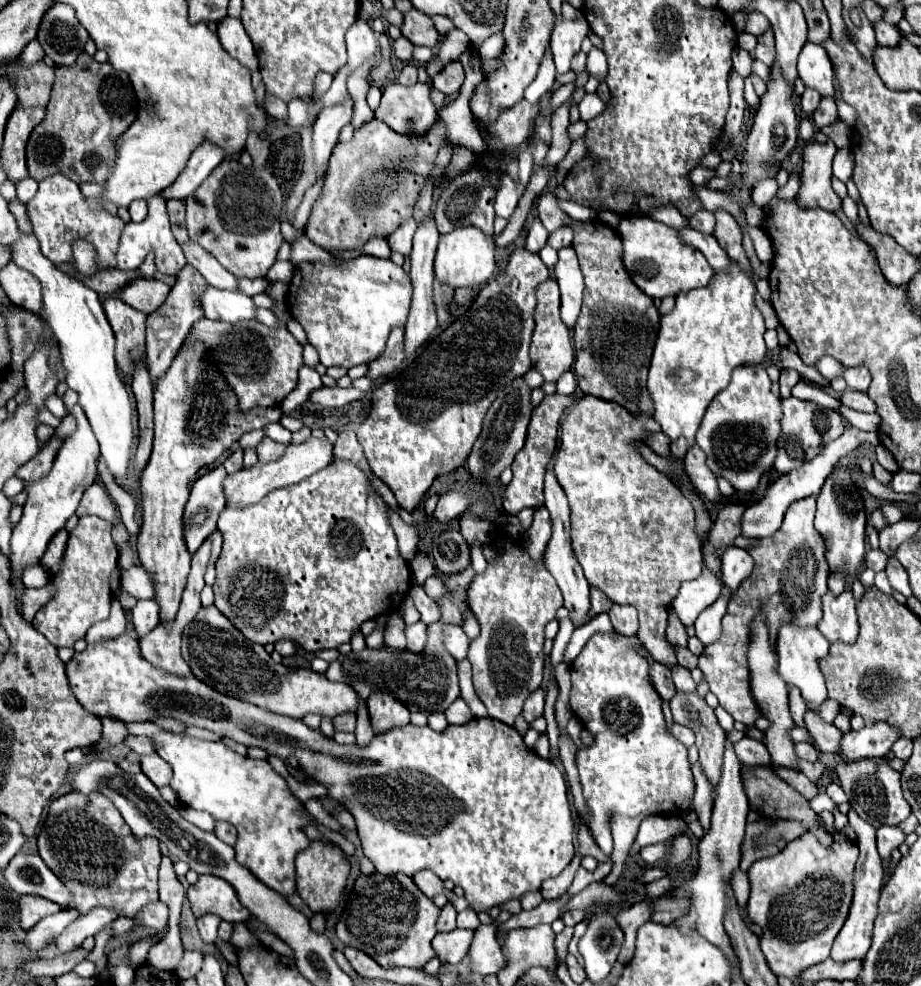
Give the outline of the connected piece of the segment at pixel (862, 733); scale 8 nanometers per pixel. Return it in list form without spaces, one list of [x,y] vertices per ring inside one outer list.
[[[888,721],[866,723],[858,731],[850,731],[844,735],[844,753],[846,759],[862,759],[862,757],[884,757],[892,751],[892,745],[902,737],[902,731]]]

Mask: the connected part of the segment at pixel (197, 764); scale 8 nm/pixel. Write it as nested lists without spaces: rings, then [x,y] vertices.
[[[160,731],[152,735],[156,753],[168,761],[174,769],[174,777],[170,781],[172,791],[178,795],[180,803],[198,811],[208,811],[216,821],[228,822],[238,829],[238,843],[234,847],[236,861],[250,869],[264,885],[278,891],[282,896],[292,895],[296,891],[295,857],[310,841],[304,835],[304,827],[312,823],[312,817],[306,813],[304,805],[290,793],[286,781],[270,767],[268,761],[256,761],[250,757],[242,757],[228,749],[222,741],[206,741],[198,737],[190,737],[184,733]]]

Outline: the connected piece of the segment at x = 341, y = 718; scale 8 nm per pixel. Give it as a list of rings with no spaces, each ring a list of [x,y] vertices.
[[[345,713],[333,718],[335,731],[353,733],[356,728],[356,716],[353,713]]]

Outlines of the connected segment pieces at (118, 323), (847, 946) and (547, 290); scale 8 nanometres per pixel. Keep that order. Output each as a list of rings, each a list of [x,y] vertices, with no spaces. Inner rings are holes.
[[[116,295],[106,297],[102,301],[102,307],[116,335],[116,363],[124,373],[132,373],[134,361],[144,351],[146,315],[132,309]]]
[[[850,809],[848,813],[850,819],[850,827],[856,833],[856,845],[860,849],[860,857],[854,869],[854,897],[852,897],[852,905],[850,905],[850,913],[848,919],[844,923],[844,927],[840,929],[830,957],[834,961],[850,961],[850,959],[864,959],[868,949],[870,949],[870,941],[872,941],[872,923],[876,919],[876,903],[880,897],[880,889],[882,889],[882,881],[884,881],[884,871],[882,871],[882,861],[880,855],[876,851],[876,827],[872,827],[868,821],[864,821],[854,809]]]
[[[550,277],[546,281],[542,281],[536,289],[536,299],[538,299],[538,305],[534,309],[534,321],[536,321],[536,327],[534,327],[534,333],[532,333],[532,345],[530,345],[530,359],[534,363],[534,369],[542,373],[544,381],[546,383],[554,383],[558,381],[558,377],[564,373],[564,371],[570,371],[572,369],[572,363],[574,363],[574,349],[572,349],[572,339],[570,339],[570,331],[568,327],[562,323],[560,319],[560,291],[558,291],[558,285],[556,281]]]

